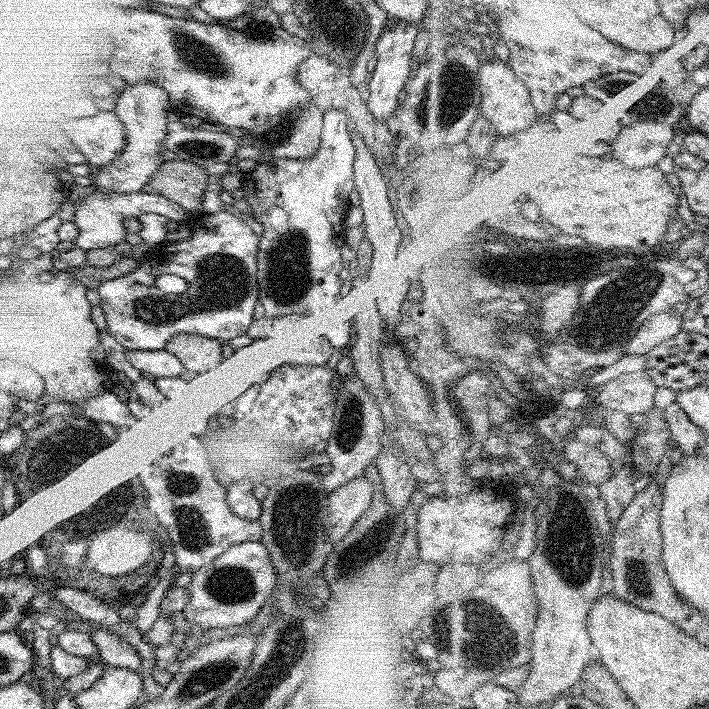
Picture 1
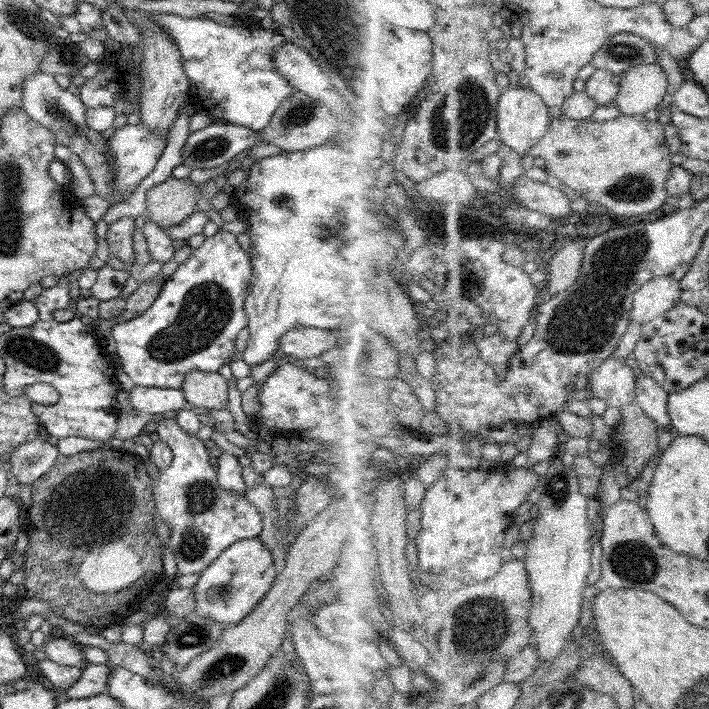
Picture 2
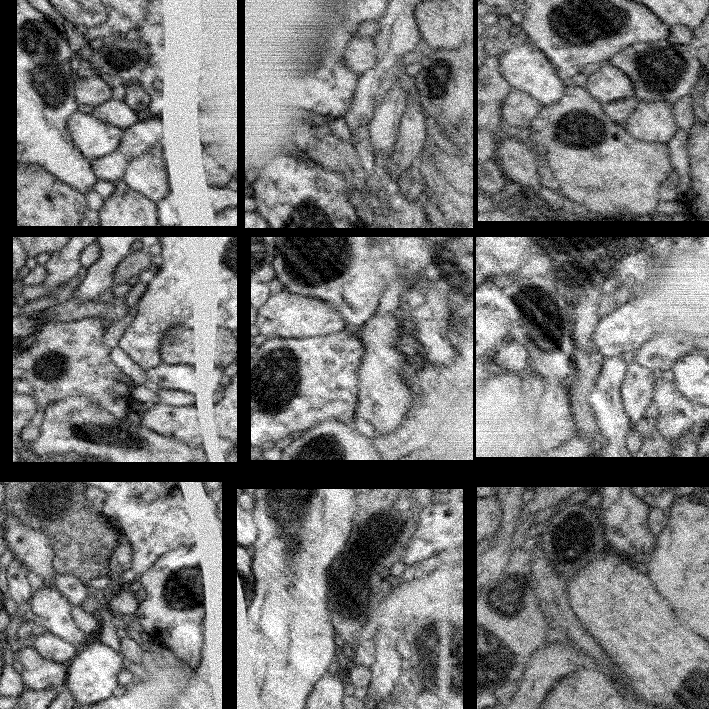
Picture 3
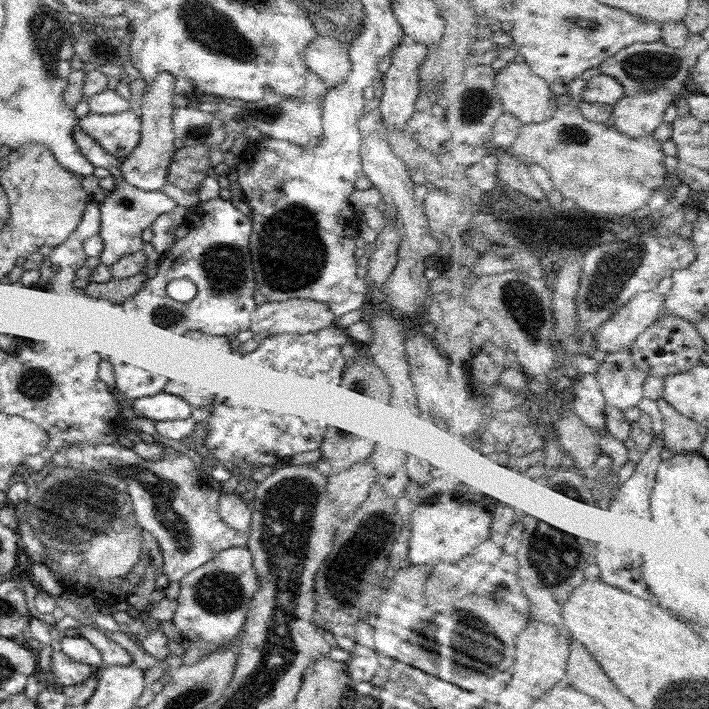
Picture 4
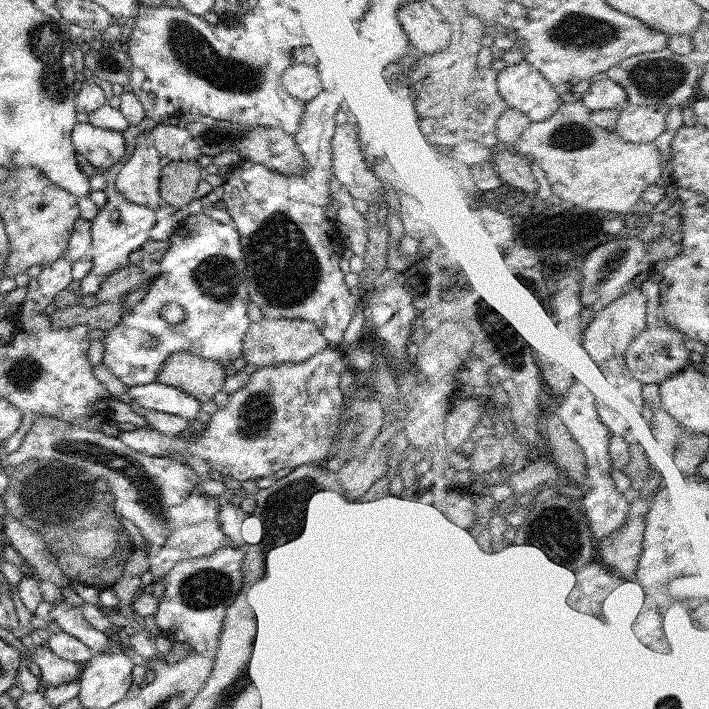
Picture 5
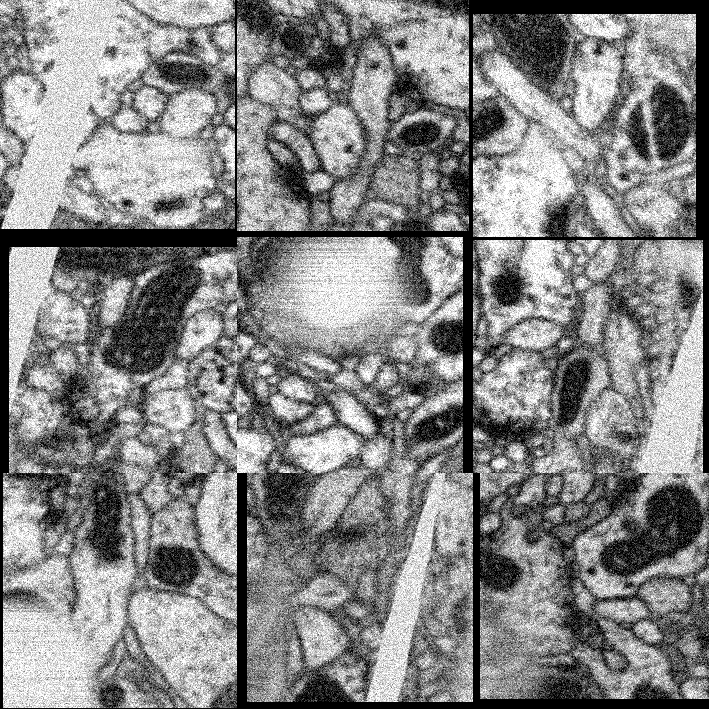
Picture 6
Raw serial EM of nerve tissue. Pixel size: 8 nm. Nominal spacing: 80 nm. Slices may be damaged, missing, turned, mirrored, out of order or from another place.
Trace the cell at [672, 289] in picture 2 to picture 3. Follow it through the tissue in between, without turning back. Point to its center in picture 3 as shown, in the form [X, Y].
[637, 322]

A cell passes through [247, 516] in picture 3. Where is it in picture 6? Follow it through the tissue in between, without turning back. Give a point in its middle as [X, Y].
[695, 692]

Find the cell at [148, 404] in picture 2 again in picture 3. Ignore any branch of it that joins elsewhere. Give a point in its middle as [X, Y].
[182, 378]

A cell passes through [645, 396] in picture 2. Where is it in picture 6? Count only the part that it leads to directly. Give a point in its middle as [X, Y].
[218, 436]

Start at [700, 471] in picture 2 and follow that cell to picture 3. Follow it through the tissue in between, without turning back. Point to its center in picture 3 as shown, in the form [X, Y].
[694, 567]

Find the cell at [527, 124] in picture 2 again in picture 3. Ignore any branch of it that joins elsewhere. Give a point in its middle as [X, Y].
[529, 70]

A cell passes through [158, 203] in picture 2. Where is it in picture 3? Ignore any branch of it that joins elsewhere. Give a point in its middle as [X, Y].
[217, 163]

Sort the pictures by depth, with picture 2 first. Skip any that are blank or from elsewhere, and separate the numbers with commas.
2, 6, 1, 4, 5, 3

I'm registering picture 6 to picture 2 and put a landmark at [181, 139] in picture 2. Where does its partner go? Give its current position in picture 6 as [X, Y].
[396, 120]

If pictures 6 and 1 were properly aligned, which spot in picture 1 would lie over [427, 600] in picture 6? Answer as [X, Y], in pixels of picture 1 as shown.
[411, 608]

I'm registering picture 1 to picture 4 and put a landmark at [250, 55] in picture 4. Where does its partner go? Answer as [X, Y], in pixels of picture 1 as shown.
[249, 85]

